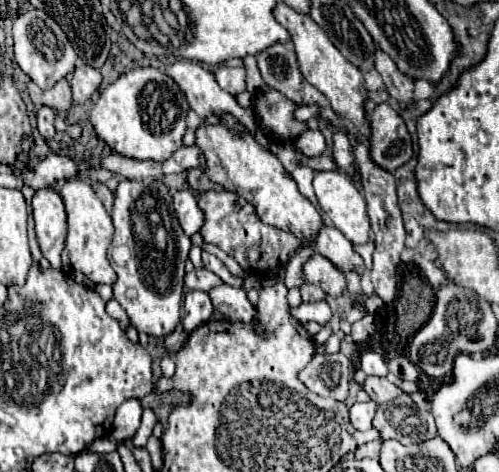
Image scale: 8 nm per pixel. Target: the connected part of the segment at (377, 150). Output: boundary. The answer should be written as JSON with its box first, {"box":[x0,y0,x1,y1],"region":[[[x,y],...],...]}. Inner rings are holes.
{"box":[369,102,413,172],"region":[[[383,102],[369,116],[369,156],[387,172],[393,172],[413,156],[413,142],[399,112]]]}

